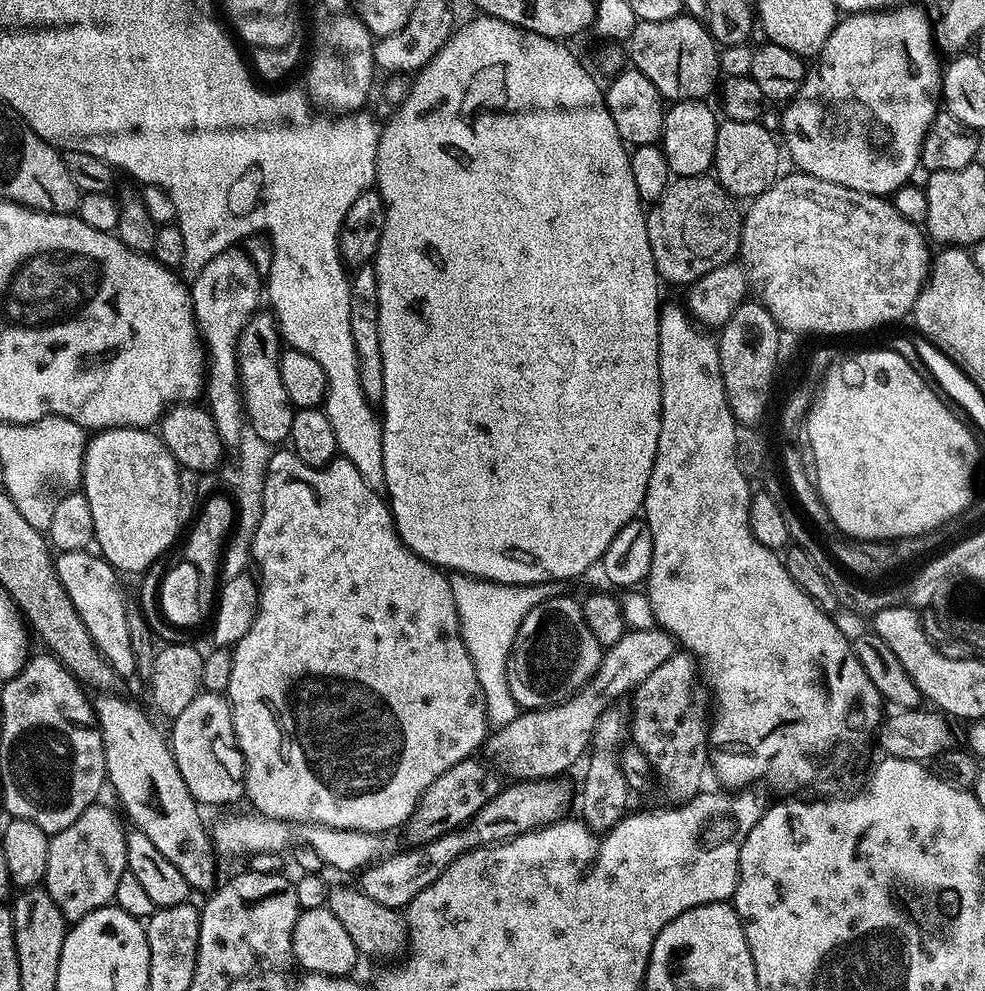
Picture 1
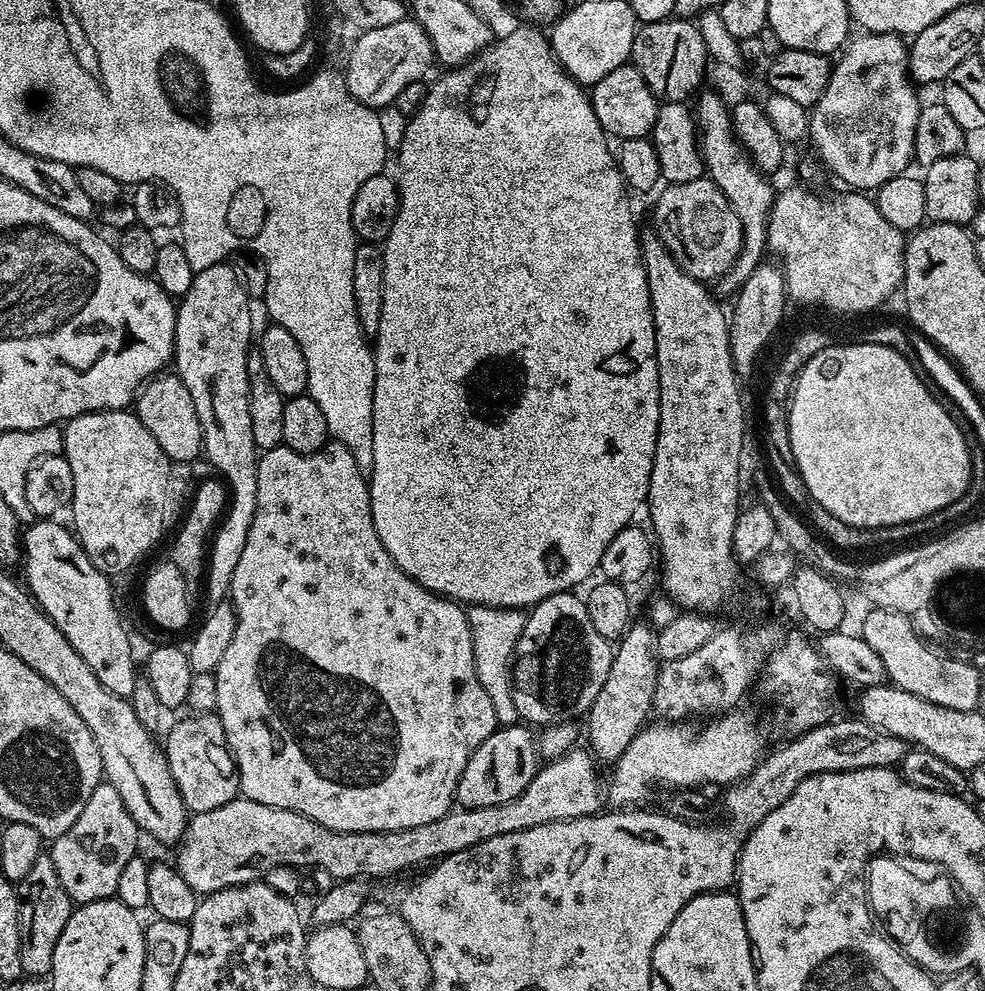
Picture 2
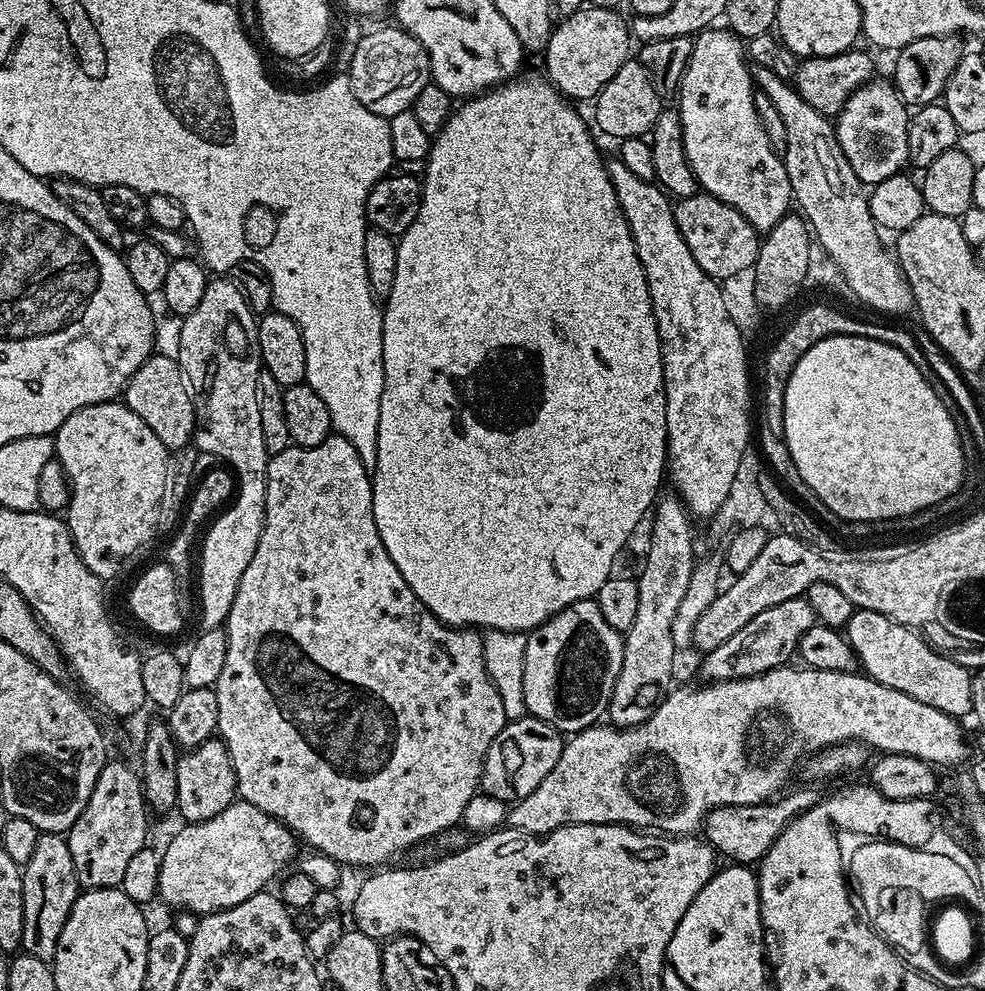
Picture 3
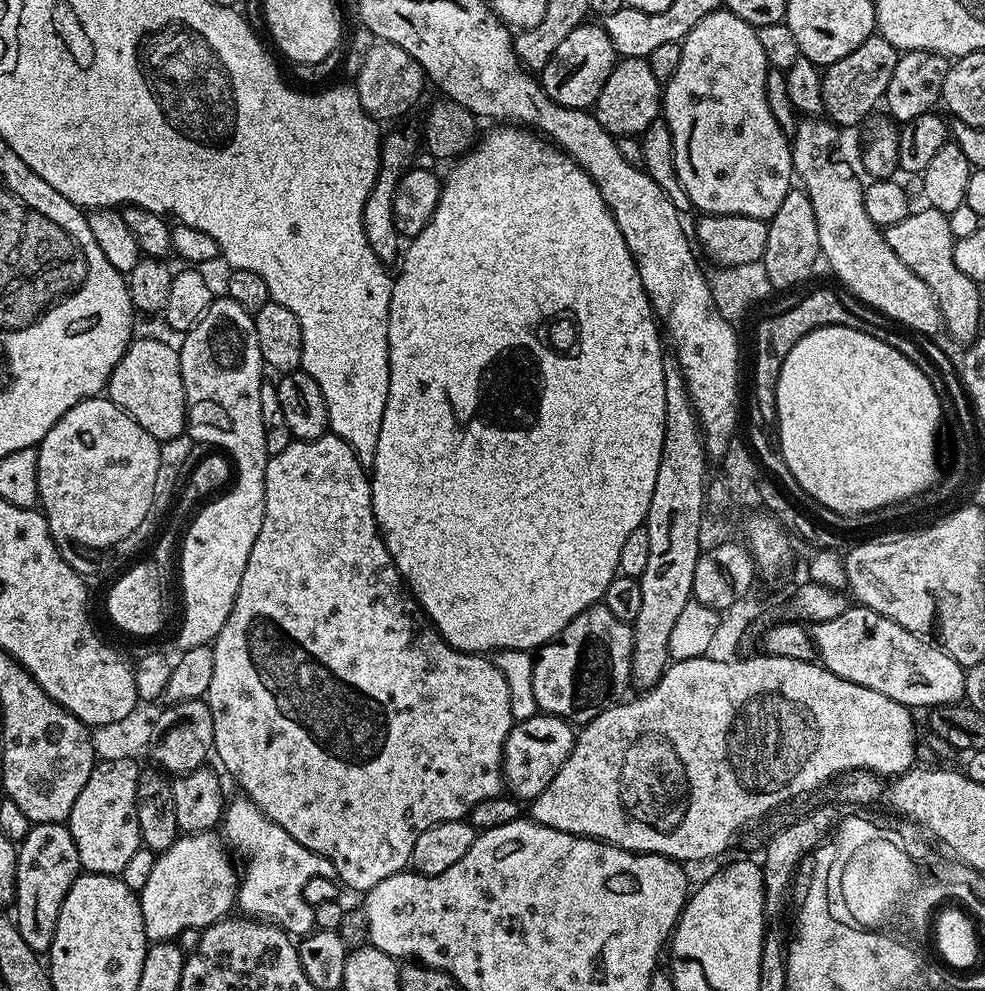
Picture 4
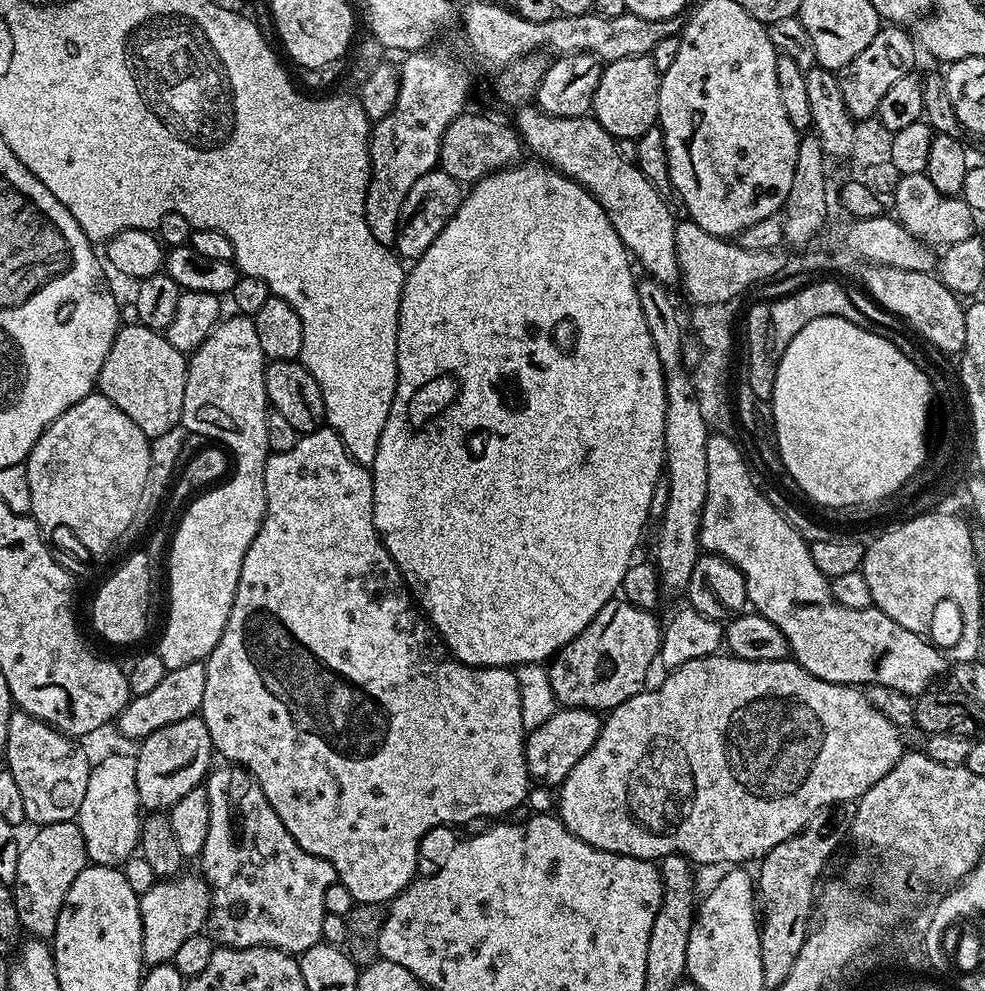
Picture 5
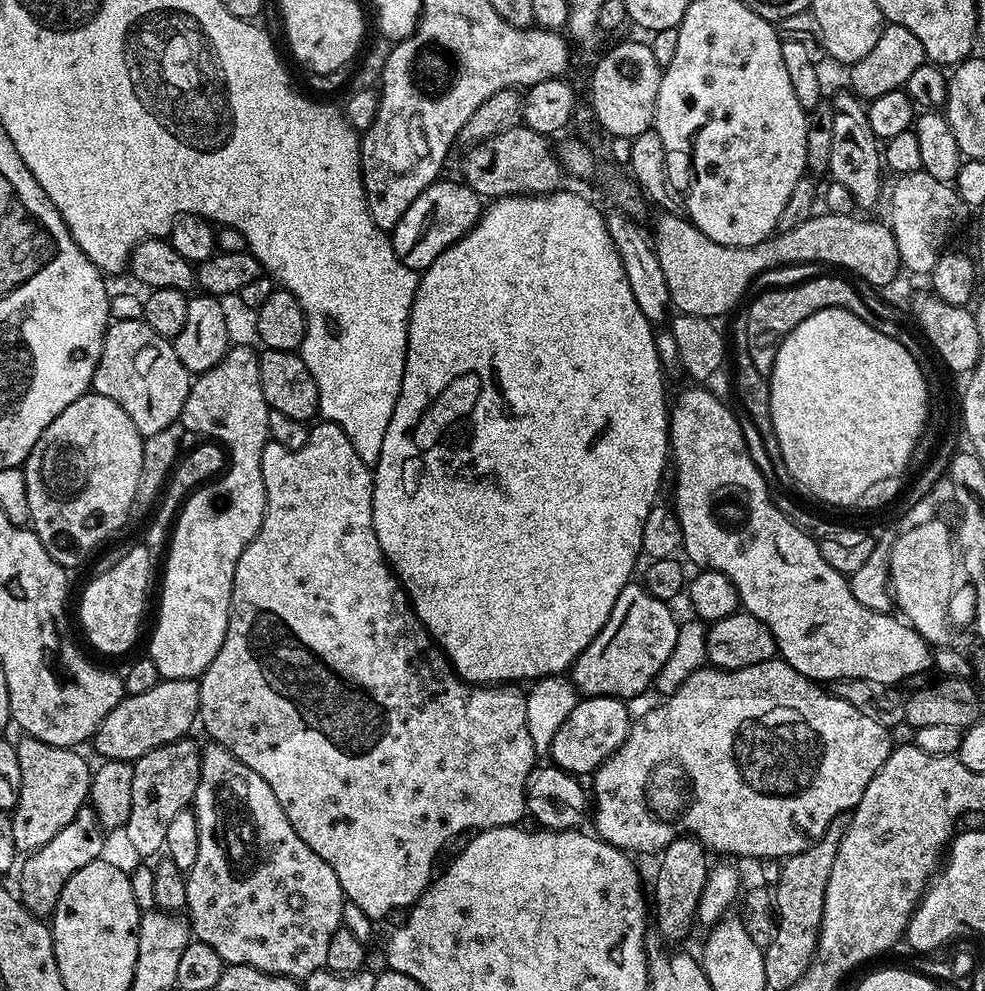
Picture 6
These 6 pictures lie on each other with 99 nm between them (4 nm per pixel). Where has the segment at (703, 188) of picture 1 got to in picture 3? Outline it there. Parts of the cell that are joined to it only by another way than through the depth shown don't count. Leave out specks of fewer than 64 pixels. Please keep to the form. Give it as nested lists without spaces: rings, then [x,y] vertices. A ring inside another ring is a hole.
[[[697,194],[685,200],[676,200],[672,209],[678,230],[694,254],[694,262],[706,270],[713,280],[721,282],[730,274],[740,273],[747,268],[755,268],[760,253],[761,233],[741,212],[734,210],[726,202],[707,194]]]

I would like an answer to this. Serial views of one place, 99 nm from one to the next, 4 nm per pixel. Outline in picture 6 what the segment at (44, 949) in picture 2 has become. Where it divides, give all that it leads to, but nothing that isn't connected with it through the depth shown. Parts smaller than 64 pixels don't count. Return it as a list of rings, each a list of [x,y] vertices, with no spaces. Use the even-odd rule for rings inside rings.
[[[91,806],[82,807],[78,814],[74,814],[74,818],[70,818],[70,822],[66,822],[66,826],[62,826],[62,830],[58,830],[58,834],[54,834],[54,838],[50,838],[50,842],[46,842],[46,846],[37,848],[25,859],[28,861],[24,865],[19,865],[21,868],[18,895],[35,916],[51,917],[56,911],[62,886],[66,886],[66,882],[70,882],[72,875],[82,870],[82,866],[105,855],[104,836],[105,829],[100,827],[100,819],[95,810]]]

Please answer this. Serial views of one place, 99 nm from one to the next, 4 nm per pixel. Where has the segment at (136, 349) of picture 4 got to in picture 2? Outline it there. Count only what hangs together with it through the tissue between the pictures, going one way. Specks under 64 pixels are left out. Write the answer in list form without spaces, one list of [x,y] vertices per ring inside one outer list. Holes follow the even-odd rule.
[[[157,374],[140,389],[134,400],[134,414],[154,434],[154,442],[162,446],[169,461],[178,464],[192,464],[201,459],[204,451],[204,435],[202,422],[198,418],[198,410],[194,410],[194,398],[190,398],[190,390],[175,374]]]

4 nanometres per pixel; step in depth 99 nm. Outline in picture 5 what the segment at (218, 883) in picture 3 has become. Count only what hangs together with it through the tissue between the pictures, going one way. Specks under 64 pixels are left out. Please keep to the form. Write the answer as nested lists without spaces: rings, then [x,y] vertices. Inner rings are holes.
[[[181,874],[157,879],[153,887],[140,896],[145,965],[155,966],[171,962],[174,954],[178,954],[178,946],[182,946],[186,938],[194,938],[205,931],[211,909],[212,889],[208,887],[208,881],[203,875]]]

